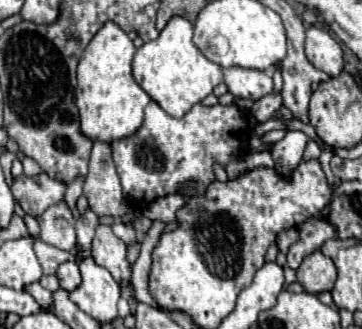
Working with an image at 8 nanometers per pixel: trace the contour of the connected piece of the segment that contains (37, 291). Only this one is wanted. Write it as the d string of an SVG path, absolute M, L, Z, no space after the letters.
M32 283L32 285L28 285L26 287L26 291L42 305L42 307L50 307L50 303L52 303L52 293L48 291L48 289L44 289L40 283Z

